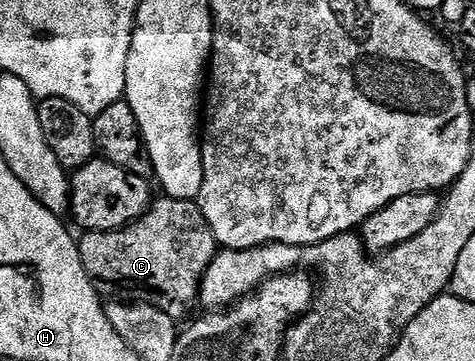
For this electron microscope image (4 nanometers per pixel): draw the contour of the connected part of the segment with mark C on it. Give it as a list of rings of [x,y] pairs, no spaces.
[[[165,195],[159,198],[159,201],[158,198],[151,200],[144,216],[137,217],[131,225],[125,225],[123,229],[83,232],[83,237],[77,238],[80,263],[91,281],[99,286],[107,285],[118,292],[115,294],[125,295],[135,302],[164,311],[164,315],[181,319],[189,311],[190,304],[197,300],[198,286],[220,246],[212,235],[212,227],[208,227],[197,200],[181,201]]]

